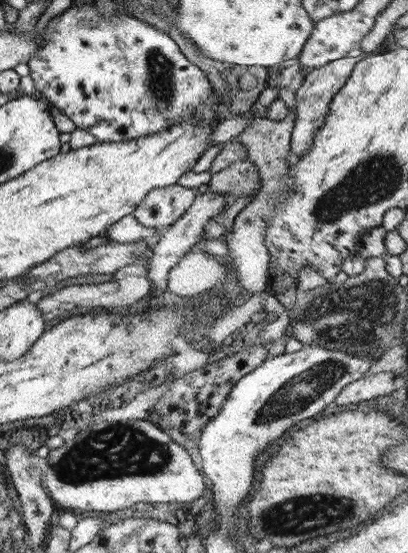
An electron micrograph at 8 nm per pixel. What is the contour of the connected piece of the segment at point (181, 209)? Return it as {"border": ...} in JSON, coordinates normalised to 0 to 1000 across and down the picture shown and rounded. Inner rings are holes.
{"border":[[[431,333],[373,342],[333,371],[321,391],[358,412],[412,412],[466,378],[480,351]]]}

